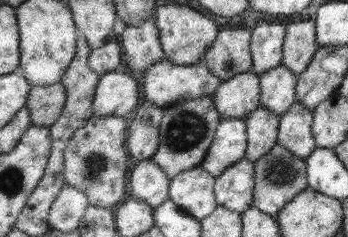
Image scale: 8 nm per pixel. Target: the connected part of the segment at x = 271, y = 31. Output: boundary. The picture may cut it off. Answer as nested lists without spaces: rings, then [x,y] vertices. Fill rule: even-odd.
[[[266,19],[266,21],[256,21],[252,30],[251,45],[254,63],[251,72],[261,76],[283,64],[283,45],[287,26],[268,23]]]

